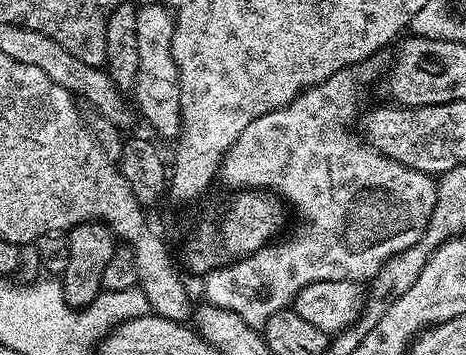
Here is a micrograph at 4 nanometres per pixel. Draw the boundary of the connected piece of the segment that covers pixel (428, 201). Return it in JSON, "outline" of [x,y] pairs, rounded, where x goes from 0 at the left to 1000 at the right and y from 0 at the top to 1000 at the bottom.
{"outline":[[[815,144],[751,194],[723,200],[687,239],[674,239],[629,276],[624,293],[607,307],[560,324],[534,346],[534,358],[517,369],[509,403],[491,414],[470,468],[468,507],[479,507],[496,532],[513,532],[504,538],[571,538],[605,561],[642,597],[650,637],[635,651],[627,679],[592,676],[530,724],[487,741],[496,746],[455,755],[433,783],[442,856],[500,876],[526,910],[562,921],[577,896],[631,851],[646,808],[691,792],[794,794],[813,772],[818,752],[843,730],[843,718],[886,696],[903,673],[938,572],[936,501],[822,442],[764,366],[762,375],[753,366],[753,349],[760,341],[764,349],[775,318],[770,259],[779,239],[809,225],[813,214],[815,225],[833,203],[830,155]]]}

